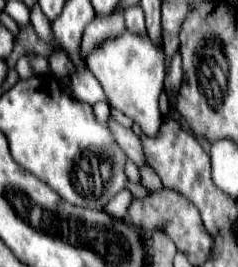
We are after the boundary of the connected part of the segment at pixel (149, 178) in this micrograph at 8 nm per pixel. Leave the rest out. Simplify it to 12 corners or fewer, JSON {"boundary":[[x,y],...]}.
{"boundary":[[141,169],[143,185],[151,193],[157,191],[161,179],[151,169]]}

